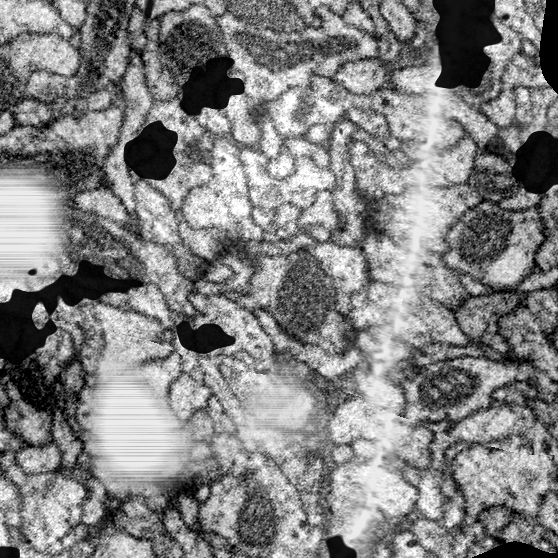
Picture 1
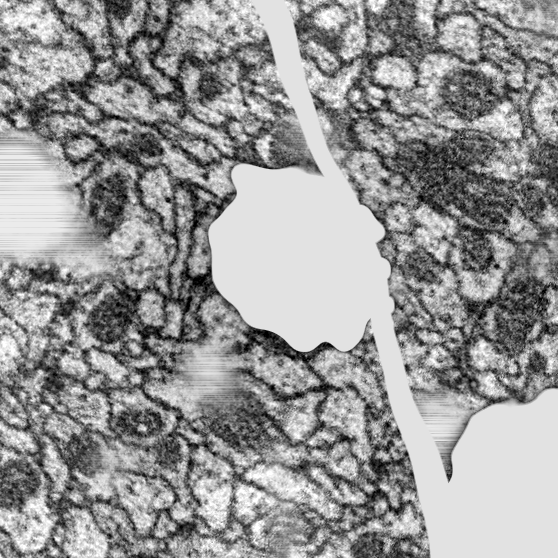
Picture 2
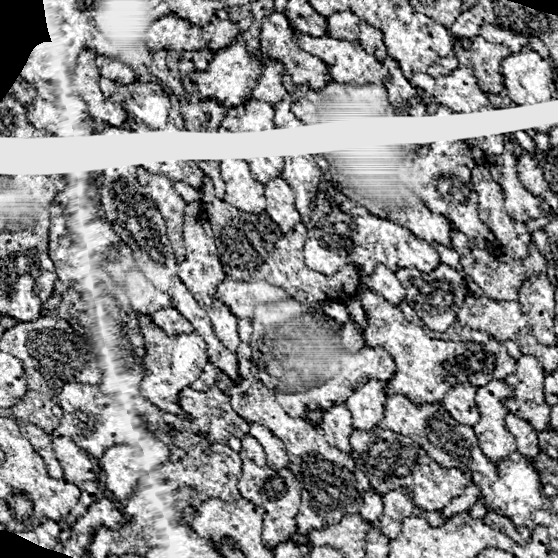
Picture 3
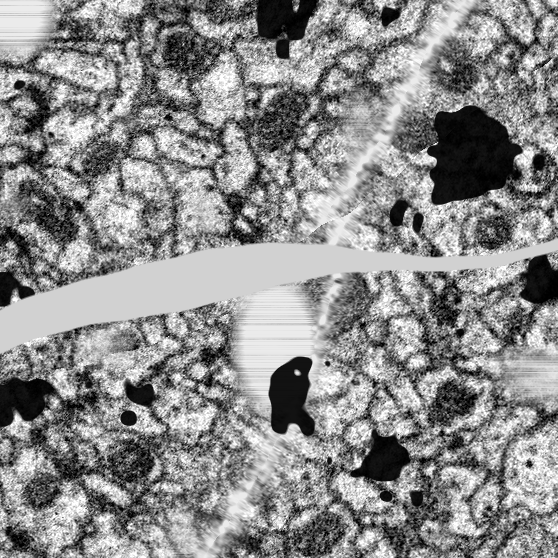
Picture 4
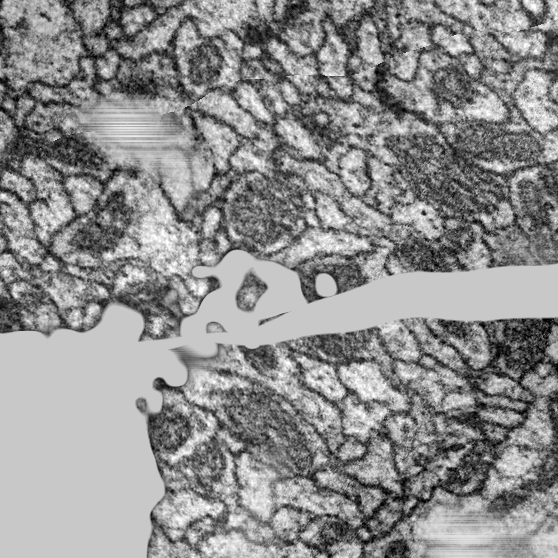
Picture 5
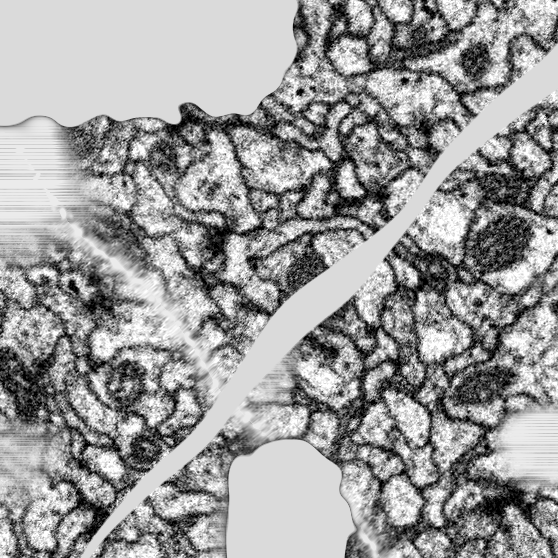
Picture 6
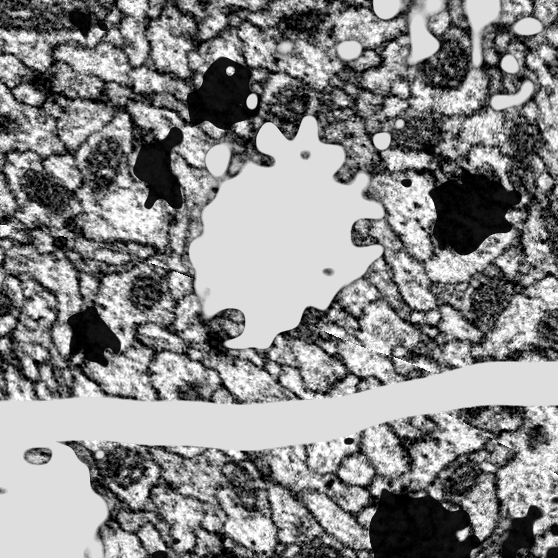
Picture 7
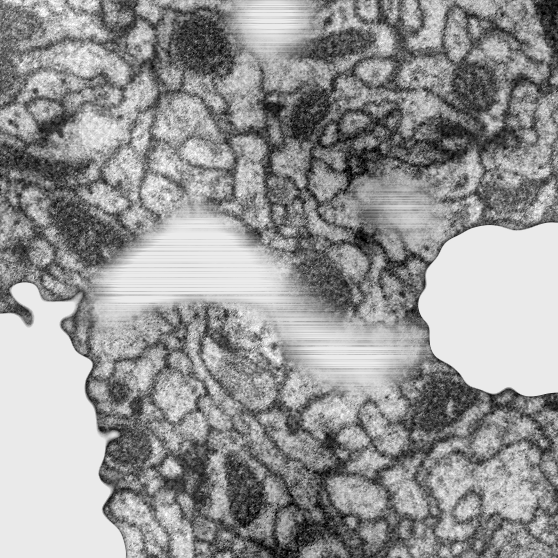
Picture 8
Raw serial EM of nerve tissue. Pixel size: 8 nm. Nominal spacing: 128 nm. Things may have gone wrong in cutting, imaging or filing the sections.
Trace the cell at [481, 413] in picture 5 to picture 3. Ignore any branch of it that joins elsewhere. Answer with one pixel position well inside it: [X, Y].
[111, 67]

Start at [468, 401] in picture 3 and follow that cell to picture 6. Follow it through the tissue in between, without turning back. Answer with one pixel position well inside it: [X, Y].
[118, 191]

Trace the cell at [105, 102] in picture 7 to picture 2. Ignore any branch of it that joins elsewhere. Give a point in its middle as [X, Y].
[83, 146]

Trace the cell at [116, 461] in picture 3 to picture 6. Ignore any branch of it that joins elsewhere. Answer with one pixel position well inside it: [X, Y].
[350, 55]

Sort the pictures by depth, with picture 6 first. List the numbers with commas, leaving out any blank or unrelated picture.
6, 1, 8, 4, 7, 2, 5, 3

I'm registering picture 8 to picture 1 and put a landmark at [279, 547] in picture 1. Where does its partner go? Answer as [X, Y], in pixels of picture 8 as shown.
[270, 539]

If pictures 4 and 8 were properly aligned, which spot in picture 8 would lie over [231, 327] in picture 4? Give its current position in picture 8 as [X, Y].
[218, 309]

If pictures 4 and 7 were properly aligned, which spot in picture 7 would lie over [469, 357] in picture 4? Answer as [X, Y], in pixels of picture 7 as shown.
[438, 341]

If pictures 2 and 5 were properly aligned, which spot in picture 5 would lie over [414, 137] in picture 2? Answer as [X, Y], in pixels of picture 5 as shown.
[412, 126]

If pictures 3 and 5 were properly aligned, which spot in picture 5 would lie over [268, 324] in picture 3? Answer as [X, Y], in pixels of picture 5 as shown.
[294, 233]

